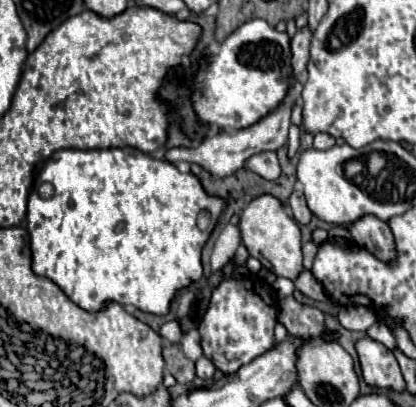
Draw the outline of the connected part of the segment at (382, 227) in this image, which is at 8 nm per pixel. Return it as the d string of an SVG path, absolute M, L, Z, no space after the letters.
M361 217L361 221L355 221L349 227L349 233L359 247L373 253L373 257L377 257L379 261L389 263L397 259L395 239L387 221L381 221L377 217Z

